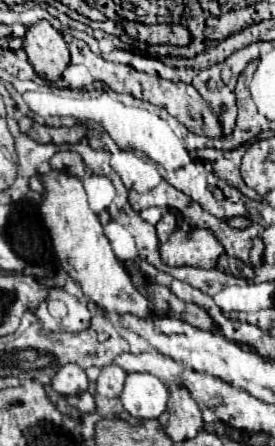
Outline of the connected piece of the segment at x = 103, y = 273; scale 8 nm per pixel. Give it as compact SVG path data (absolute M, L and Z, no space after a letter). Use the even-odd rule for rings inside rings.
M48 170L46 174L40 174L40 180L44 184L40 212L50 230L54 252L60 260L62 270L68 272L70 278L80 284L80 288L106 312L148 316L150 308L146 296L132 284L132 278L124 264L116 262L102 224L86 202L82 180L64 170Z

